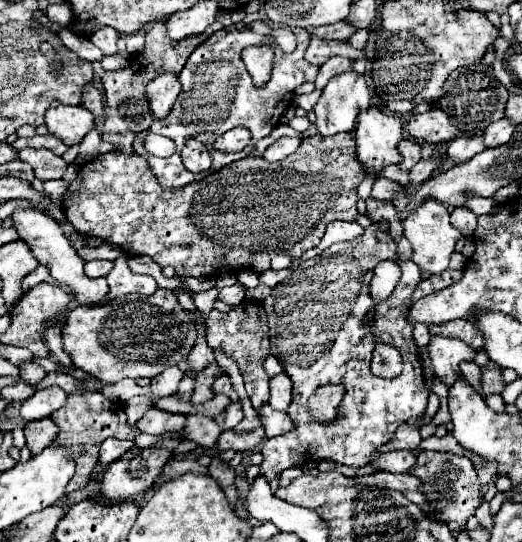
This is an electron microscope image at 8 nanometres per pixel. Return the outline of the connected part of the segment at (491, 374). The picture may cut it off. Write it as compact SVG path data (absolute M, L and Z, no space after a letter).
M487 362L487 366L481 368L481 392L483 396L501 394L505 390L503 382L503 370L495 362Z

